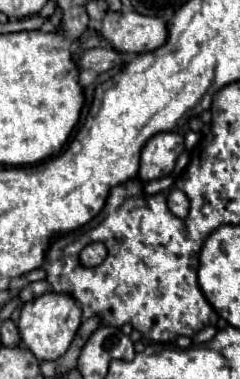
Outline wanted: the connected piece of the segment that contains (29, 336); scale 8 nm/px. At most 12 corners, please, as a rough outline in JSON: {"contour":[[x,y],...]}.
{"contour":[[66,293],[24,303],[18,333],[38,361],[66,353],[82,321]]}

